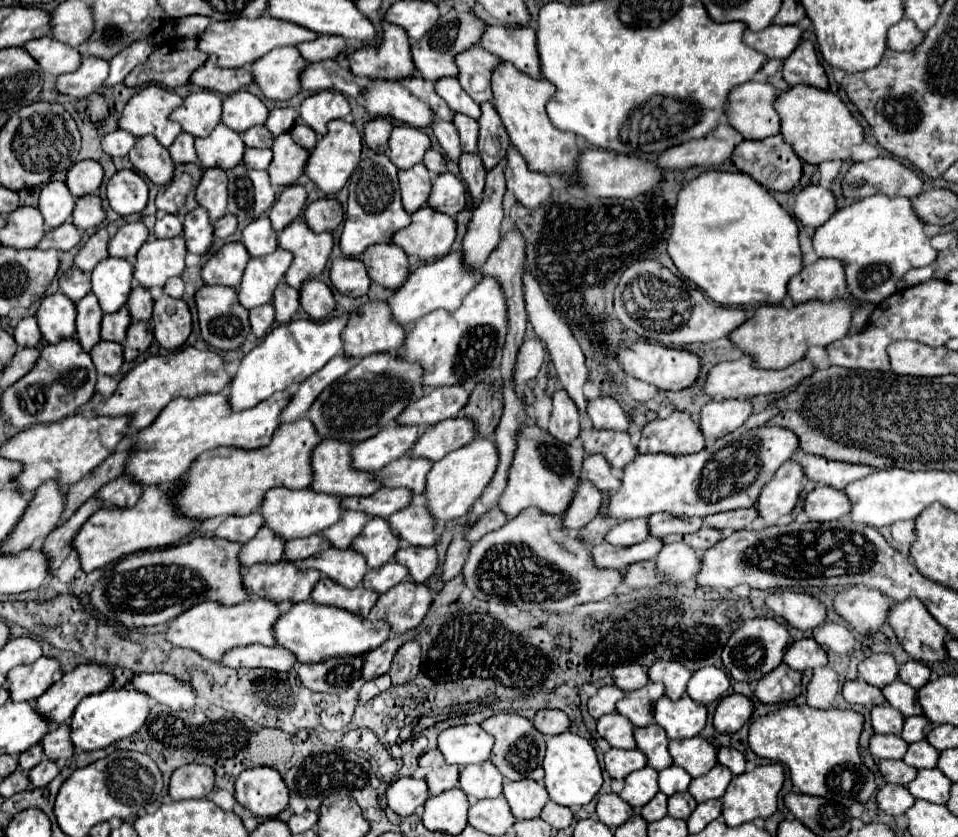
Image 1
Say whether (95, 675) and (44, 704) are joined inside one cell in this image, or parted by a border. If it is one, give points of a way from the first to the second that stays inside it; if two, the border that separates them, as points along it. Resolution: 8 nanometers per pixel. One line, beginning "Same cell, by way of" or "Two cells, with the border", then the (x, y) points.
Same cell, by way of (77, 685)

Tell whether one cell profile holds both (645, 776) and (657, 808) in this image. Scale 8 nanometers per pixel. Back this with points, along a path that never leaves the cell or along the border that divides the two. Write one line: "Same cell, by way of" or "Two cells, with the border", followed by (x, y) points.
Two cells, with the border (639, 812), (641, 811), (641, 808), (643, 808), (643, 806), (645, 806), (646, 803), (649, 803), (660, 791)

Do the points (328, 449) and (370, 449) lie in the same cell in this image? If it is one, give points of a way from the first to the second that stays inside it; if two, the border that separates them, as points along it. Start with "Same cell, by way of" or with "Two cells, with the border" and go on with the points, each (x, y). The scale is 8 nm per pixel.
Two cells, with the border (352, 444), (350, 455), (353, 468), (356, 468), (357, 470), (363, 472), (370, 472), (375, 474)

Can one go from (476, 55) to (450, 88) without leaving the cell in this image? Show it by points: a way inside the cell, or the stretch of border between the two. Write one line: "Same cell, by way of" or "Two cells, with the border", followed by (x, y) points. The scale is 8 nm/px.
Two cells, with the border (457, 77), (463, 90), (480, 105)

